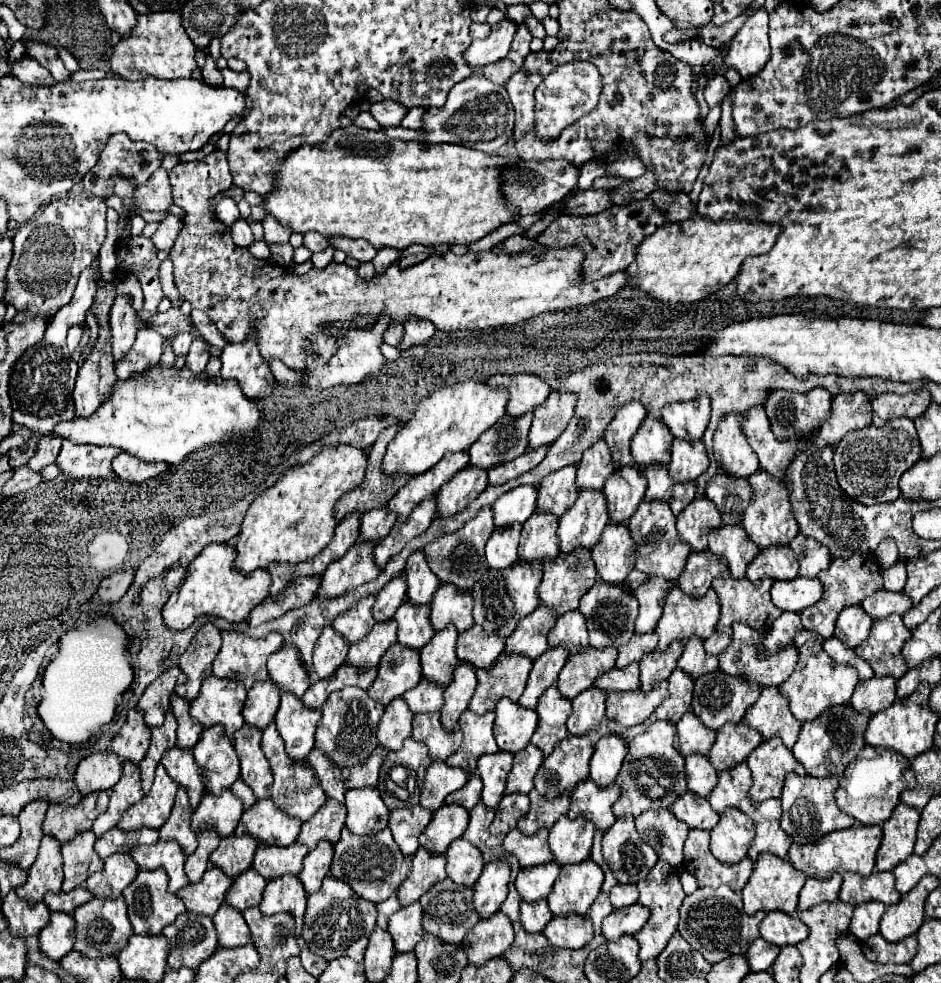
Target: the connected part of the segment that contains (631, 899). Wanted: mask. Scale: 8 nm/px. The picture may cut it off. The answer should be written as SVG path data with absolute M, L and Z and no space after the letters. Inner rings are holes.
M617 884L611 888L611 894L609 894L613 908L631 906L637 902L637 898L639 898L639 892L637 892L635 884Z

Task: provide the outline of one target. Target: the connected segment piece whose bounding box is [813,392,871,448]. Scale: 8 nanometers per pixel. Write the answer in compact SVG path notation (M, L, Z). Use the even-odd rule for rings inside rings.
M861 392L835 396L831 404L831 412L833 414L827 420L827 424L823 424L821 430L813 436L815 448L837 446L845 434L853 430L861 430L871 424L871 404L869 398Z

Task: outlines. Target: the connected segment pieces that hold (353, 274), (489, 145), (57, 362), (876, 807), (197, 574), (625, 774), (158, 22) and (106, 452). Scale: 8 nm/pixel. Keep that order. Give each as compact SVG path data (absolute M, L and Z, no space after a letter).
M215 150L203 160L181 162L169 172L169 178L177 206L185 210L183 228L169 252L181 300L203 310L227 342L245 342L251 330L255 330L261 356L267 362L281 360L297 372L307 370L309 356L323 358L325 362L335 354L341 338L327 334L333 322L351 322L363 328L387 314L389 324L401 326L411 318L421 318L431 320L443 332L487 330L523 322L547 310L591 304L613 296L627 284L625 272L591 284L581 282L583 252L575 246L549 250L539 258L491 252L469 252L463 256L451 252L433 254L405 270L399 264L391 264L371 280L359 278L357 268L345 262L331 262L323 270L313 268L297 276L271 260L257 260L247 248L237 246L229 226L223 226L215 218L213 208L209 208L209 200L233 184L225 152Z
M473 74L449 90L445 106L427 110L423 130L427 132L427 144L451 142L493 154L513 136L513 122L513 106L505 92L505 86L495 86L495 82L483 78L483 74Z
M95 258L95 262L91 262L91 266L85 268L83 274L79 276L79 284L75 288L71 302L55 314L55 318L45 330L45 336L33 348L29 348L17 362L15 372L11 376L11 386L9 386L15 424L27 426L39 434L49 434L51 426L57 426L59 422L67 422L75 418L71 392L75 386L79 366L71 360L71 354L65 348L65 336L73 324L85 322L85 312L93 306L95 290L99 288L99 274L101 274L99 258Z
M865 746L861 754L843 772L839 788L835 792L835 800L839 810L853 816L857 822L865 826L871 824L881 826L885 820L891 818L891 812L899 802L901 792L913 786L915 786L915 774L911 770L911 762L903 754L887 748Z
M209 544L203 552L189 564L187 578L183 584L169 596L163 606L163 620L171 630L189 628L199 616L219 616L229 622L243 622L249 618L251 610L267 598L269 588L269 572L255 570L251 574L243 574L235 568L235 550L229 544Z
M657 720L643 734L635 736L633 742L629 742L629 752L615 782L621 788L621 796L613 806L617 818L639 816L649 808L669 808L679 794L687 792L685 760L675 750L675 724Z
M151 12L139 14L137 26L129 38L121 38L113 48L111 70L123 80L143 80L149 76L155 78L191 78L193 70L197 70L195 62L195 46L187 36L181 14L179 12Z
M63 440L63 448L55 460L61 468L61 474L71 478L115 478L111 462L119 450L109 446L91 446L91 444L73 444Z

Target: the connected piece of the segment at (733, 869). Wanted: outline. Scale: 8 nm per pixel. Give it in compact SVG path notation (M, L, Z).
M689 830L689 838L685 842L685 868L697 878L701 888L719 888L721 884L727 884L739 894L753 872L753 862L745 858L737 864L723 864L715 860L709 850L709 832Z

